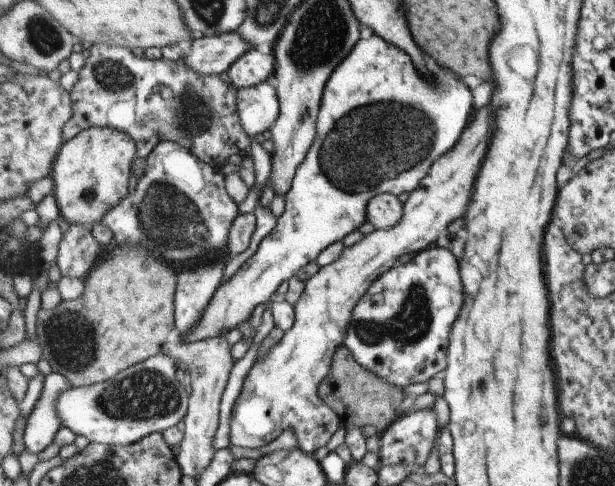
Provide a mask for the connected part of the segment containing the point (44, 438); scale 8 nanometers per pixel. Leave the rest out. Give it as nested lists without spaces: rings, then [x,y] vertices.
[[[61,373],[47,376],[41,400],[35,404],[31,418],[26,420],[23,441],[27,451],[33,454],[43,452],[47,446],[53,444],[55,434],[63,428],[63,420],[57,412],[57,398],[67,392],[65,388],[67,382],[63,380]]]

